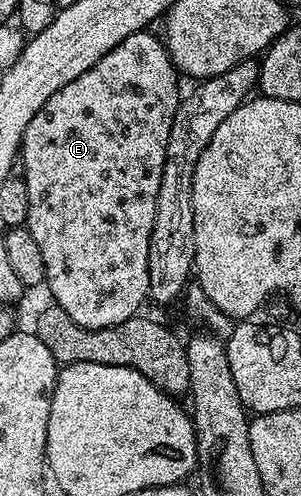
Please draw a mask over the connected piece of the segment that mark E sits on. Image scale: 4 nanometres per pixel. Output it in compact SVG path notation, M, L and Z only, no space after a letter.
M145 31L122 39L122 43L118 43L118 47L114 47L114 51L110 51L105 57L98 59L98 63L94 63L94 67L90 71L86 71L82 75L78 75L78 79L66 83L66 87L62 87L62 91L54 91L54 95L50 95L50 99L46 99L46 103L38 111L38 115L34 115L34 119L30 119L30 127L26 127L24 142L20 145L20 155L24 157L26 163L26 173L23 179L30 191L30 211L26 228L30 235L34 235L38 247L42 250L42 263L46 263L44 280L46 289L52 292L51 300L58 307L62 307L62 311L66 311L66 315L70 315L70 319L74 319L74 323L78 323L78 327L105 329L106 327L114 327L118 323L126 323L126 319L137 316L141 312L140 304L149 300L148 252L150 251L150 235L158 207L158 187L162 187L162 171L166 163L166 143L170 139L174 115L182 100L181 78L178 76L178 70L172 64L172 56L168 53L165 42L157 34L156 37L152 31Z

